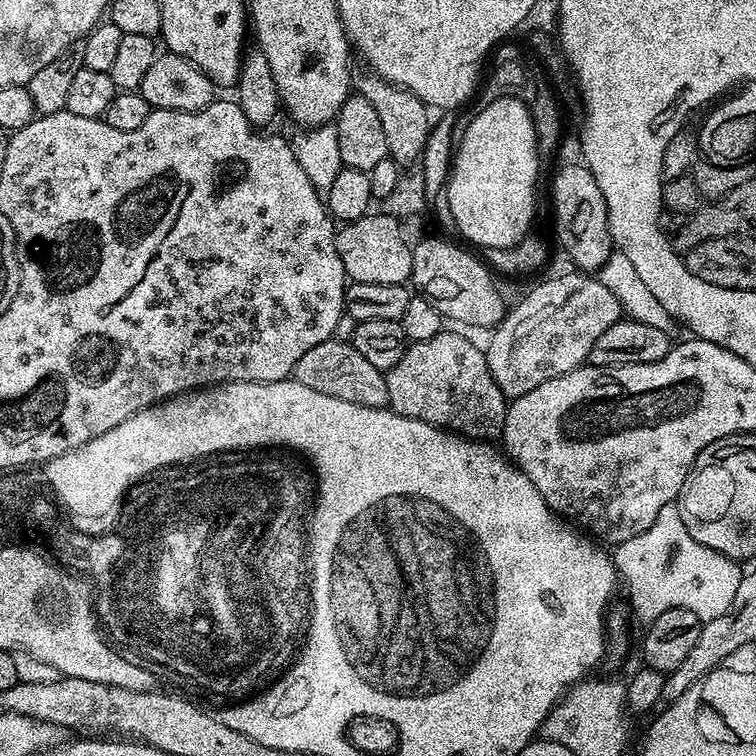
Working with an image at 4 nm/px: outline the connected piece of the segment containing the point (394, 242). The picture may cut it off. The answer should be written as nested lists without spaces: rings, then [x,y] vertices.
[[[367,214],[357,220],[347,221],[336,237],[336,249],[342,258],[345,277],[354,284],[408,284],[412,278],[412,249],[409,241],[404,241],[404,232],[400,228],[403,228],[401,221],[383,214]]]

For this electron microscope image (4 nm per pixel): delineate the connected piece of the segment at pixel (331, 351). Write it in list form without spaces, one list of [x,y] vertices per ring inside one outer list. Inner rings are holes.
[[[333,338],[306,350],[306,354],[298,358],[294,378],[302,382],[302,386],[342,398],[342,402],[354,402],[367,408],[388,408],[385,373],[380,372],[378,366],[373,366],[363,354],[358,354],[352,343],[344,338]]]

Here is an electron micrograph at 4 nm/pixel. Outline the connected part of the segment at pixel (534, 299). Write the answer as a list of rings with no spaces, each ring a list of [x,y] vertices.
[[[571,270],[565,276],[556,276],[553,280],[544,280],[537,288],[532,288],[516,305],[509,307],[504,319],[496,325],[492,336],[486,343],[484,357],[490,366],[490,374],[494,382],[498,382],[498,390],[509,398],[522,394],[530,394],[534,386],[542,386],[542,382],[550,382],[550,378],[558,378],[558,374],[570,374],[570,370],[581,367],[588,360],[590,350],[610,326],[622,319],[622,309],[618,298],[602,286],[595,275],[585,274],[579,270]]]

